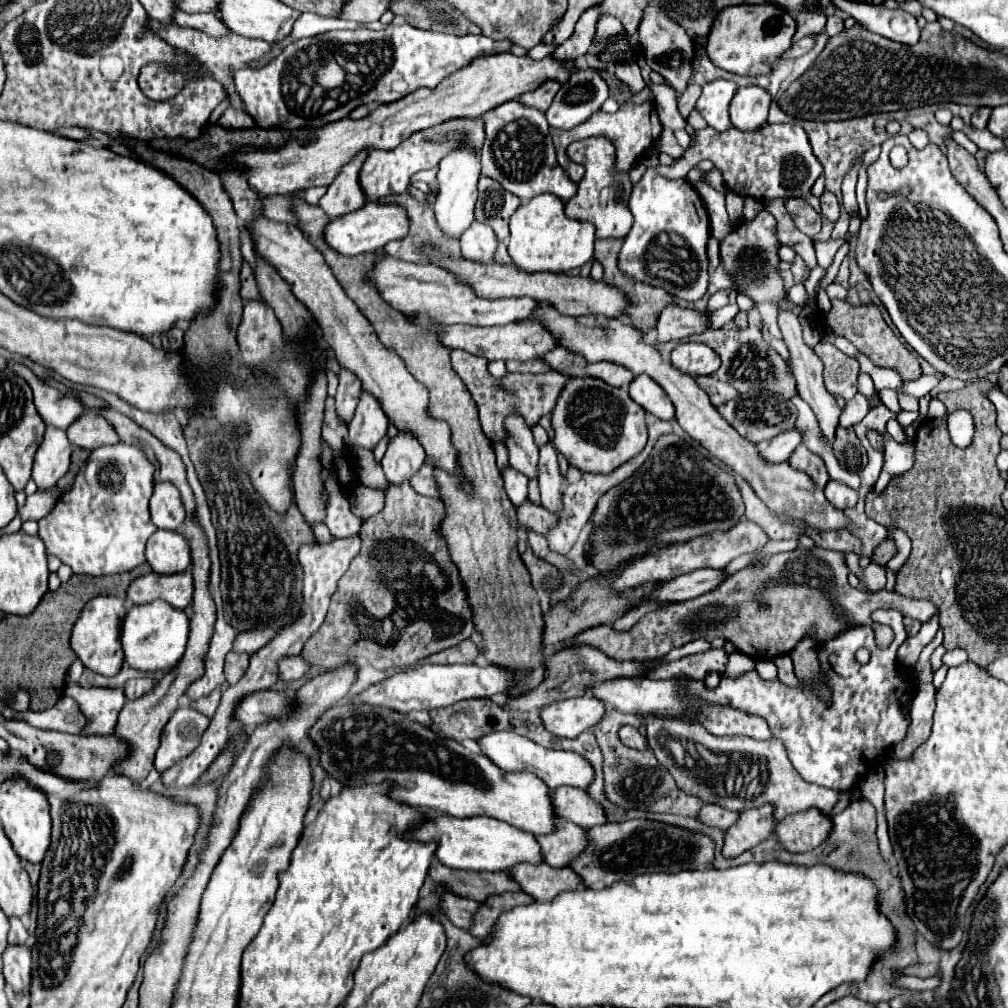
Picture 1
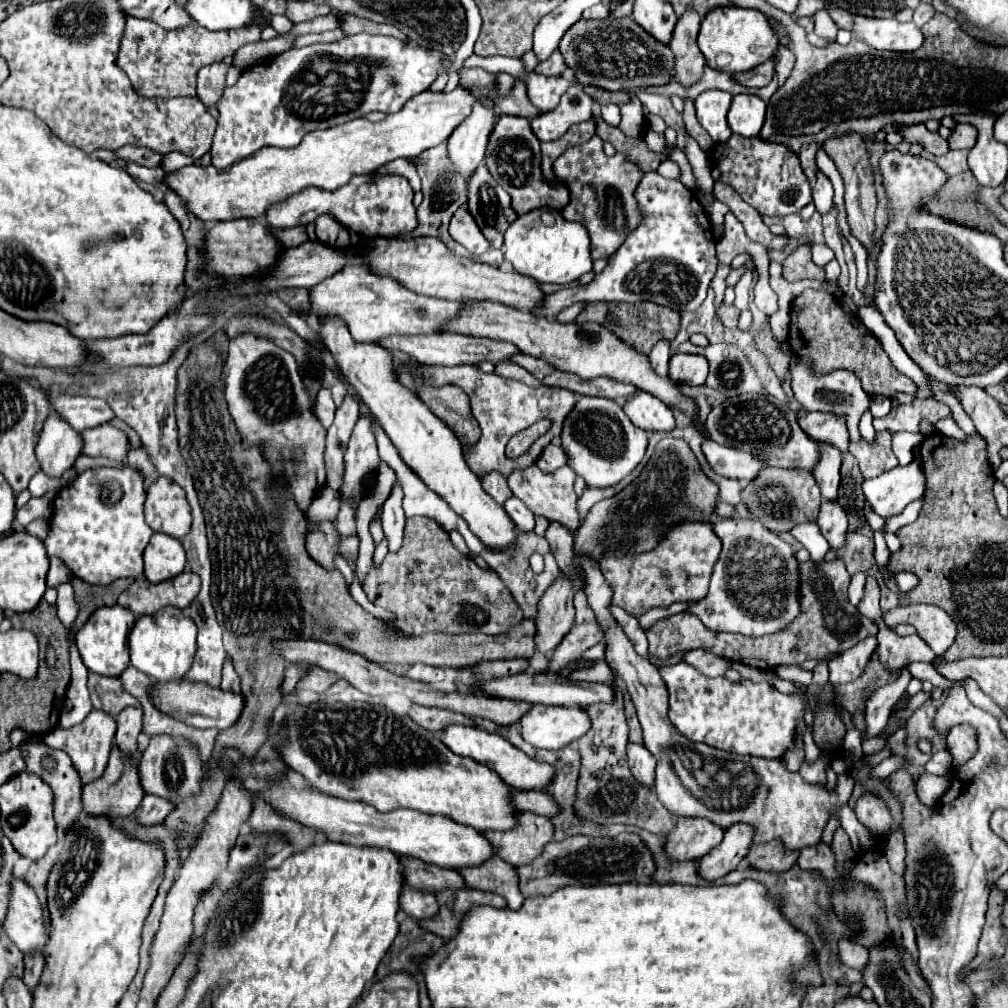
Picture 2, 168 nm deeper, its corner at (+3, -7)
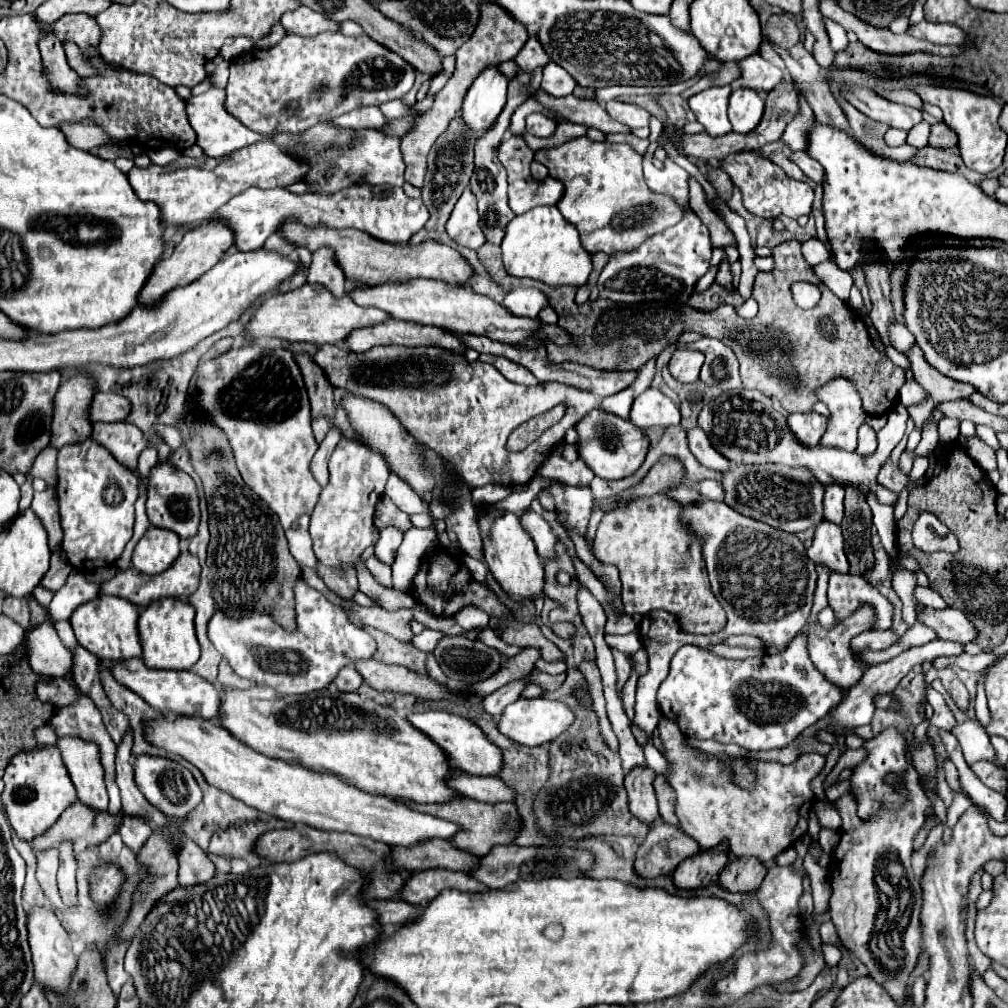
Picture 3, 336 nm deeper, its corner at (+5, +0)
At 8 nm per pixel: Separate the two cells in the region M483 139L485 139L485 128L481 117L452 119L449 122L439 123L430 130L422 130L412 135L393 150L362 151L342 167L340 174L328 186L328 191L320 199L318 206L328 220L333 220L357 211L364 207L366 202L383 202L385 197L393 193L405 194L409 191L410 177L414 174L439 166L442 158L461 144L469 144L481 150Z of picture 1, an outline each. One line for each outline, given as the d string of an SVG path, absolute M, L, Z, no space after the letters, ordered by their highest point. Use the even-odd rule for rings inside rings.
M452 119L449 122L439 123L430 130L422 130L405 142L400 143L393 150L373 150L368 152L360 172L358 172L359 187L366 195L367 202L383 202L388 195L405 194L409 191L409 183L414 174L419 171L433 169L439 166L443 157L461 144L472 145L473 148L481 150L485 139L485 128L483 119Z
M362 151L346 163L334 182L328 186L326 194L320 199L318 206L328 220L339 219L357 211L367 202L366 195L363 194L358 182L358 172L360 172L366 156L368 156L368 152Z

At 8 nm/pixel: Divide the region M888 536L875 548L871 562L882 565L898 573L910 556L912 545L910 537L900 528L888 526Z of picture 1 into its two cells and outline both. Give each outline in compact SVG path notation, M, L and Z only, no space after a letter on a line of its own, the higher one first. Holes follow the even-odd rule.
M891 525L888 526L887 530L889 538L891 538L896 544L897 554L894 555L892 560L887 562L886 568L889 568L890 571L893 571L894 574L896 574L910 556L912 541L910 541L910 537L908 537L900 528Z
M887 537L875 548L870 560L875 564L886 567L887 562L892 560L895 554L897 554L896 544L891 538Z

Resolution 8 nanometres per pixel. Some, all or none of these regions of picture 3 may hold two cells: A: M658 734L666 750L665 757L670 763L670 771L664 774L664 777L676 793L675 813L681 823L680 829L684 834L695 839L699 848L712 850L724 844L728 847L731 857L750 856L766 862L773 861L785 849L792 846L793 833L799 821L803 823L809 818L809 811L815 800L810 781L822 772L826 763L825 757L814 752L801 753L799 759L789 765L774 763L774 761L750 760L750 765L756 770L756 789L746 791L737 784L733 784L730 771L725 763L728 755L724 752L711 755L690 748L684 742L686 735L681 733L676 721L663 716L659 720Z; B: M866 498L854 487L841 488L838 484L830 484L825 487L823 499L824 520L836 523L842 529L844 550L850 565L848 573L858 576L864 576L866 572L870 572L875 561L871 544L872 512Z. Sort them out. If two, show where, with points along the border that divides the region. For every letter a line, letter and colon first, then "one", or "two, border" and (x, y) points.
A: one
B: two, border (844, 488), (844, 515), (840, 525)

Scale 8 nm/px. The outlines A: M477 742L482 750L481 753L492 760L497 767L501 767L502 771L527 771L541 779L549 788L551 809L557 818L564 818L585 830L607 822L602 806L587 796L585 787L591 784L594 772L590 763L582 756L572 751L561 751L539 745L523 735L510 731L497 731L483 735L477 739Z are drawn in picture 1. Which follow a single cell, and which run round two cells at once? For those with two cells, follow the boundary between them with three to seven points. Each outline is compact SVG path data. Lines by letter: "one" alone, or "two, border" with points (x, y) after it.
A: two, border (584, 789), (563, 785), (549, 790)

